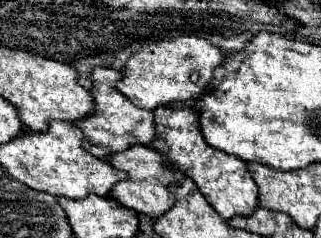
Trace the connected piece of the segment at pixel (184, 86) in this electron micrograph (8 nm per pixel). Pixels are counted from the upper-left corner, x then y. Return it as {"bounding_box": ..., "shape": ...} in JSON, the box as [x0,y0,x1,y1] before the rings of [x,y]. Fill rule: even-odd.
{"bounding_box":[117,36,227,110],"shape":[[[179,36],[171,40],[161,40],[157,44],[145,46],[137,54],[129,58],[123,70],[123,80],[117,82],[117,90],[121,90],[137,108],[143,110],[155,110],[159,106],[171,104],[171,102],[189,102],[199,100],[209,92],[213,70],[217,66],[223,66],[227,62],[227,54],[211,44],[205,38],[197,36]],[[197,72],[199,80],[191,82],[191,74]]]}

